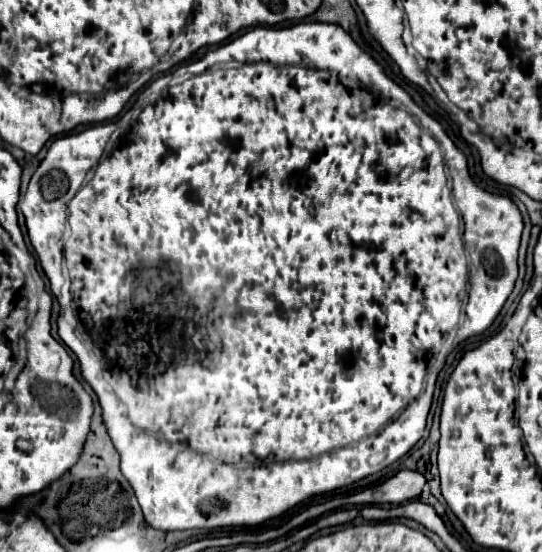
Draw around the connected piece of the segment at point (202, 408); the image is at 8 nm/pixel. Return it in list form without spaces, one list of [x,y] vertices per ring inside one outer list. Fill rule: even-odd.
[[[300,21],[290,27],[275,28],[272,26],[255,26],[251,31],[247,31],[245,35],[229,41],[227,45],[219,47],[217,51],[211,51],[205,55],[205,59],[193,63],[193,65],[185,65],[179,69],[179,73],[189,75],[189,79],[185,79],[183,83],[171,85],[169,83],[169,75],[163,77],[161,81],[157,79],[147,91],[145,91],[141,99],[145,99],[147,103],[141,107],[139,103],[135,103],[135,109],[127,111],[119,121],[115,123],[99,123],[93,125],[77,135],[65,135],[59,137],[51,143],[45,159],[41,161],[41,165],[37,167],[35,175],[31,177],[31,183],[27,187],[25,199],[21,203],[21,211],[25,215],[25,223],[27,223],[27,231],[29,231],[29,239],[31,245],[35,247],[39,259],[41,259],[41,267],[45,271],[45,275],[49,277],[51,283],[51,291],[55,293],[55,297],[61,303],[61,315],[59,315],[59,337],[63,339],[63,343],[77,355],[79,363],[81,363],[81,371],[83,377],[87,379],[87,383],[93,387],[93,391],[99,397],[101,409],[103,409],[103,419],[109,431],[109,437],[113,441],[113,445],[117,447],[119,455],[121,455],[121,471],[125,475],[125,479],[131,483],[135,497],[139,499],[139,505],[143,509],[145,521],[155,527],[159,531],[177,531],[187,529],[204,529],[213,530],[224,527],[256,527],[264,522],[285,513],[289,507],[301,503],[303,499],[317,495],[317,493],[325,493],[325,491],[333,491],[339,489],[343,485],[355,483],[363,477],[369,477],[381,469],[385,469],[387,465],[395,463],[399,457],[403,457],[421,437],[423,437],[423,429],[425,429],[425,421],[431,409],[433,402],[434,390],[427,389],[423,391],[423,383],[427,383],[429,377],[435,379],[435,387],[439,372],[445,364],[446,357],[449,352],[453,339],[457,337],[457,329],[463,323],[463,341],[471,335],[479,335],[483,333],[498,316],[502,310],[507,297],[513,291],[515,279],[517,279],[517,249],[519,249],[519,241],[521,241],[521,231],[523,231],[523,219],[519,209],[515,207],[515,203],[511,199],[503,199],[499,195],[487,193],[483,189],[479,189],[471,177],[469,177],[469,169],[467,169],[467,159],[465,155],[459,151],[447,133],[443,131],[441,123],[433,116],[426,113],[423,109],[413,101],[412,97],[403,91],[397,83],[393,83],[383,69],[351,39],[351,35],[347,31],[343,31],[339,25],[335,23],[321,22],[304,22]],[[215,65],[235,65],[235,67],[223,67],[223,69],[215,69],[211,71],[211,67]],[[95,169],[95,175],[87,181],[89,171]],[[69,223],[71,227],[71,237],[65,241],[64,233]],[[63,259],[67,265],[67,273],[69,273],[69,293],[61,293],[63,287]],[[157,291],[163,291],[163,301],[155,301],[159,297]],[[91,339],[101,339],[103,341],[103,351],[95,353],[91,347]]]

